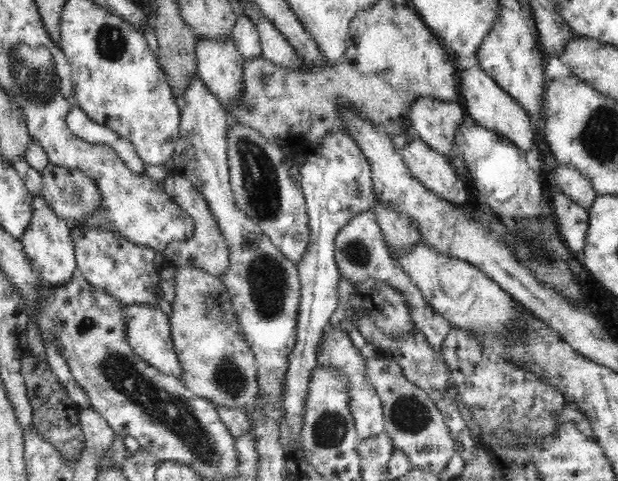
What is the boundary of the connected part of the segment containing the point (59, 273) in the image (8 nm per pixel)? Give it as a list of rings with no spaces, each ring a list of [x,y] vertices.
[[[42,196],[33,197],[31,205],[33,205],[31,224],[29,224],[27,232],[23,234],[23,238],[19,238],[23,253],[42,280],[46,280],[52,286],[64,285],[72,279],[71,276],[77,270],[69,221],[59,218]]]

